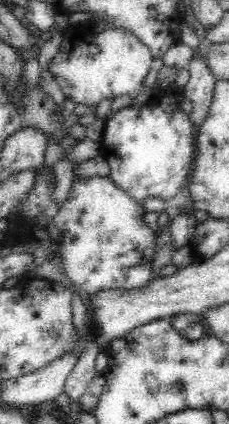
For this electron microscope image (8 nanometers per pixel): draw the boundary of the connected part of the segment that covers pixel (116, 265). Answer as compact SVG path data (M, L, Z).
M107 175L97 177L79 177L72 181L67 200L61 205L54 226L59 230L58 252L62 259L65 273L83 292L96 294L99 291L133 291L143 289L150 283L153 273L153 257L157 248L157 237L160 232L154 231L143 220L145 209L129 193L119 189Z

